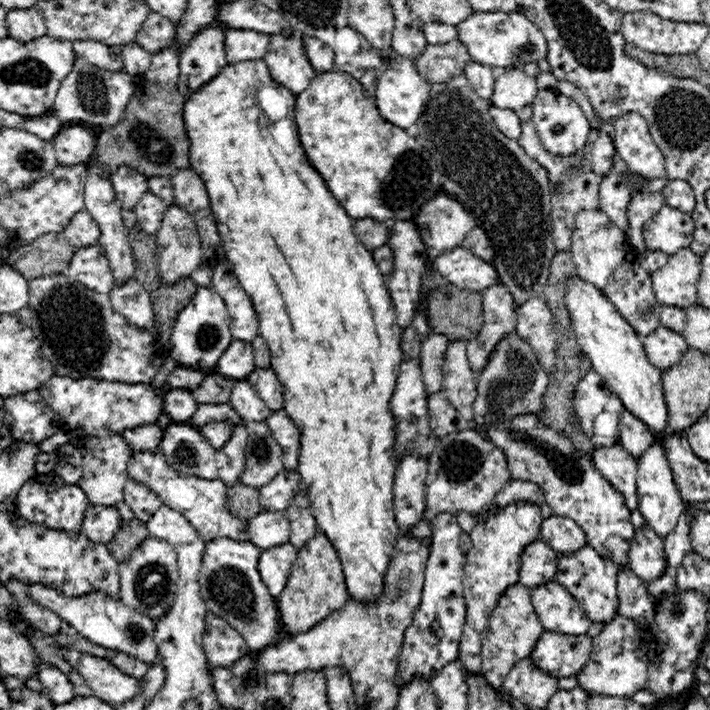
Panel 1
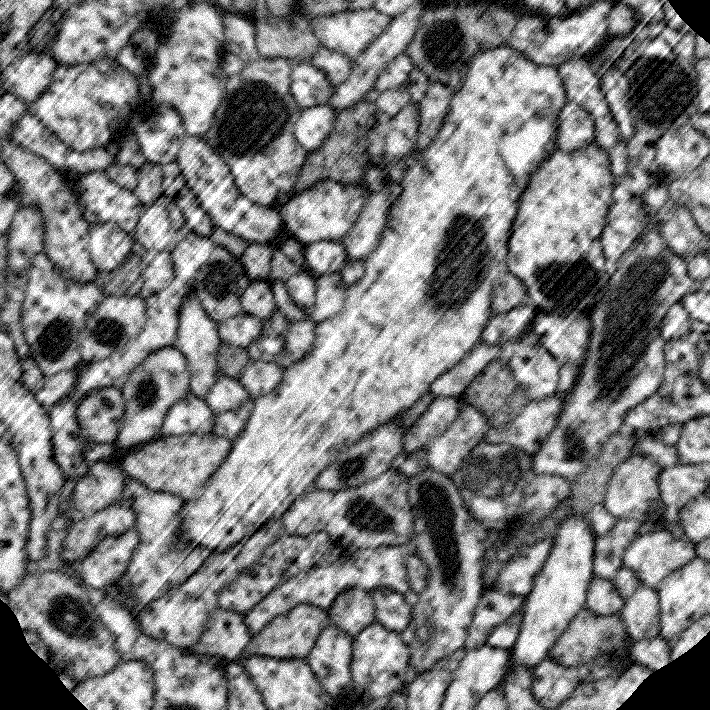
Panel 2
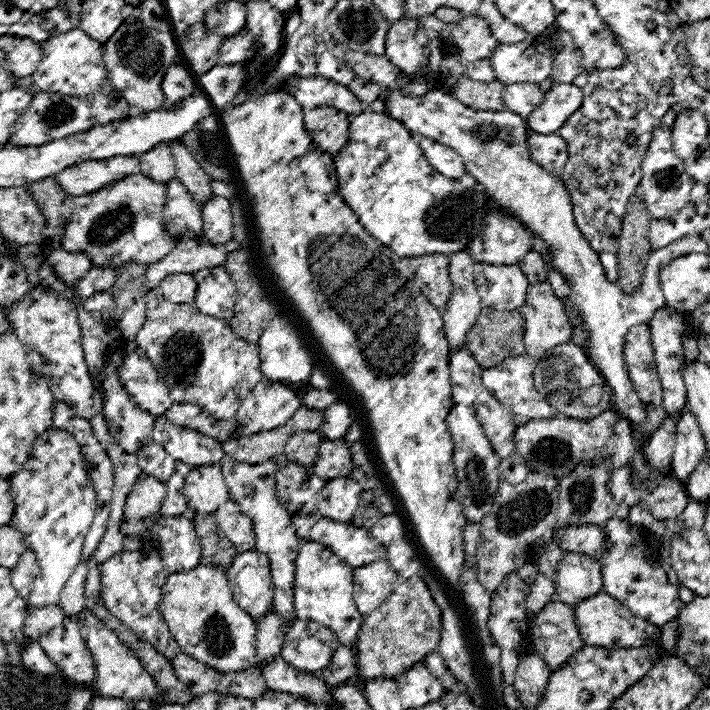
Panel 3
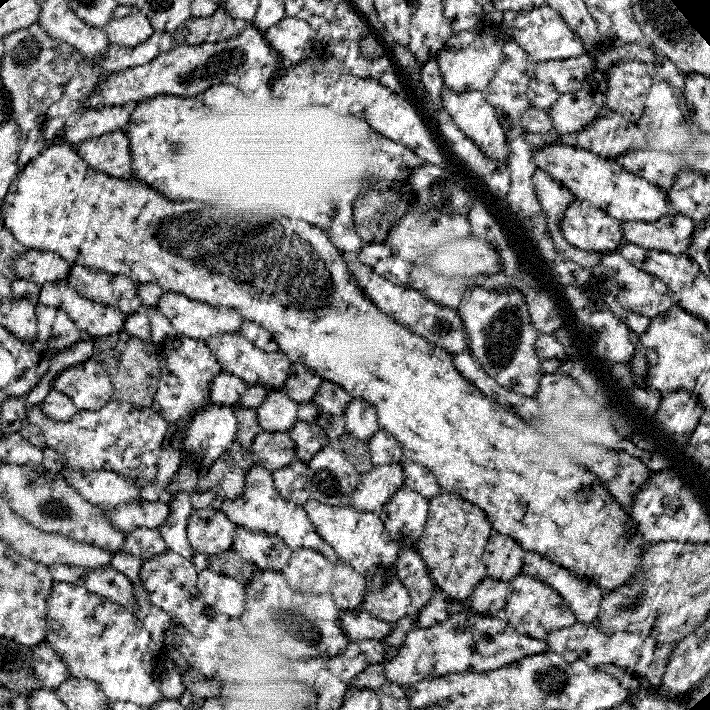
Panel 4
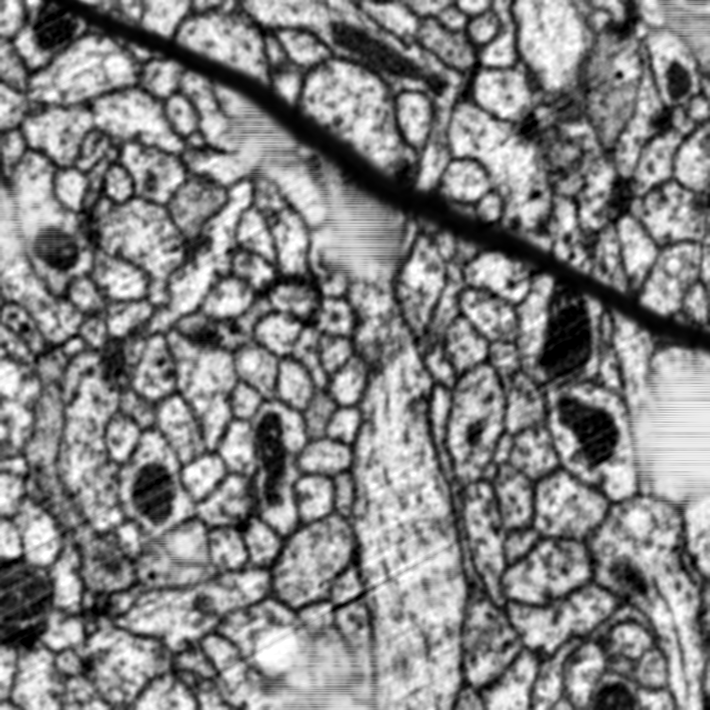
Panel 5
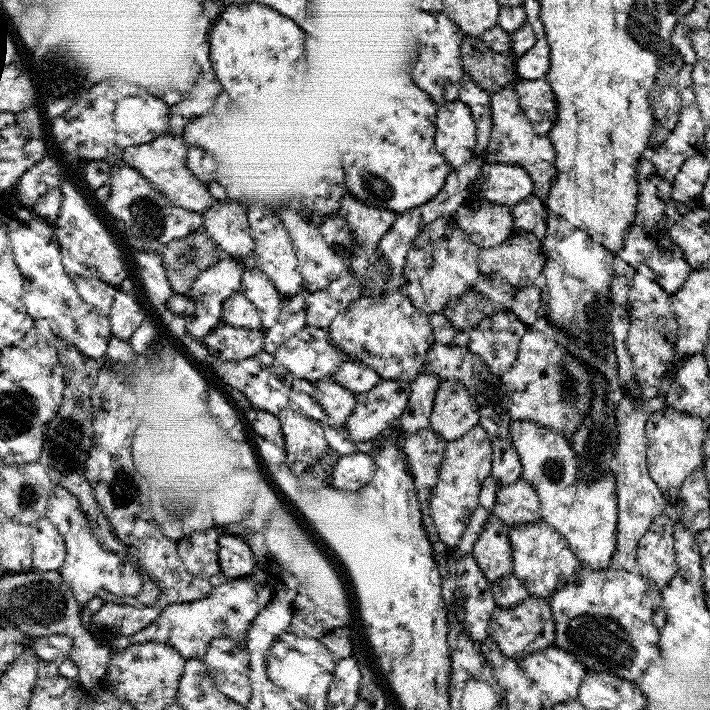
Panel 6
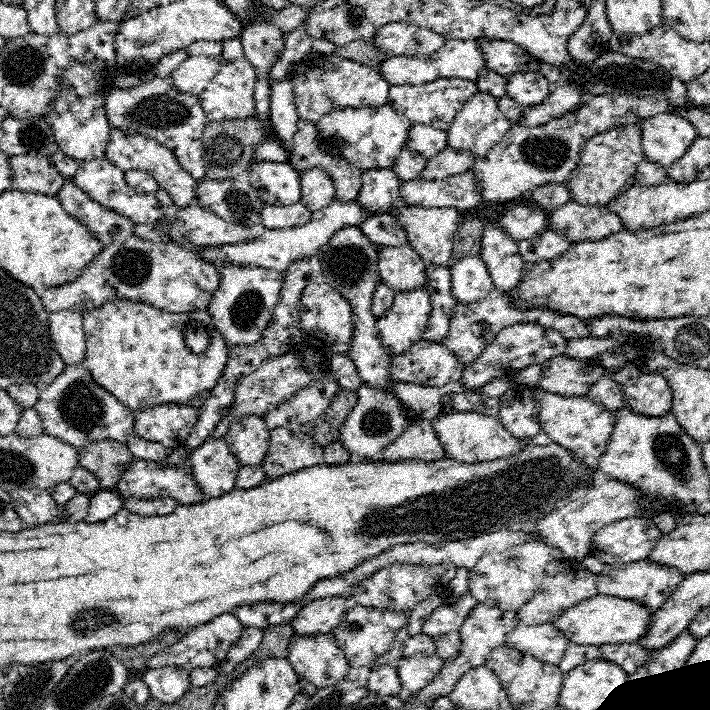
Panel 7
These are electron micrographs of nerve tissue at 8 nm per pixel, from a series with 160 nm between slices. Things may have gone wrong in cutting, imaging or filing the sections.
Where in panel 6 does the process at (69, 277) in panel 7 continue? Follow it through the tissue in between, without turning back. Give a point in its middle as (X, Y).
(260, 57)

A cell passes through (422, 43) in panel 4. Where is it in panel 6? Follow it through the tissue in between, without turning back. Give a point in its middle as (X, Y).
(691, 179)

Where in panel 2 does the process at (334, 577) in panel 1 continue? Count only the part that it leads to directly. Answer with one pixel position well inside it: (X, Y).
(182, 467)

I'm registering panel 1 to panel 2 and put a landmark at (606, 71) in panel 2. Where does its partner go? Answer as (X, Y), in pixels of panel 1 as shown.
(254, 23)

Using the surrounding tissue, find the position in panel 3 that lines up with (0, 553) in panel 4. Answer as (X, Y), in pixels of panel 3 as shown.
(25, 373)

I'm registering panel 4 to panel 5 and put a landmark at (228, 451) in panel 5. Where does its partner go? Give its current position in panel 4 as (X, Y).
(309, 534)

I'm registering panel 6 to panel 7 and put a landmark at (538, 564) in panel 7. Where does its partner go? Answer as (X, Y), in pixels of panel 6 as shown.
(660, 475)

